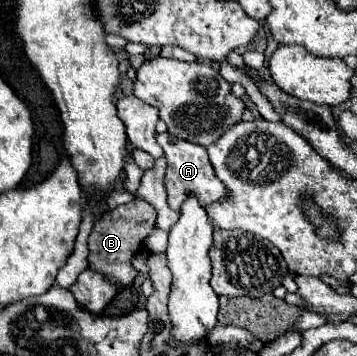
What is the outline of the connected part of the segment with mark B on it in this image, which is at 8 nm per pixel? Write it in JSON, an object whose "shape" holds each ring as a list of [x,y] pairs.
{"shape":[[[134,199],[130,203],[116,207],[106,217],[98,217],[88,237],[90,269],[104,273],[116,285],[130,285],[138,275],[138,271],[132,267],[132,259],[142,249],[144,239],[152,233],[154,227],[156,227],[156,211],[144,199]]]}

